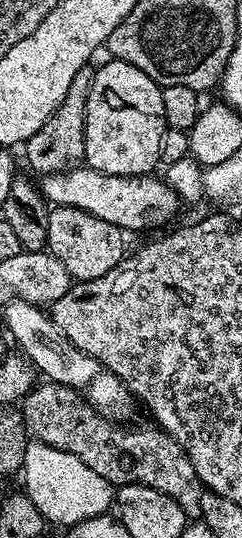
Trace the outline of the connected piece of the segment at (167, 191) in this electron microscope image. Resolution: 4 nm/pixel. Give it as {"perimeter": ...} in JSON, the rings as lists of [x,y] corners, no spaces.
{"perimeter":[[[81,165],[64,173],[41,175],[38,186],[49,204],[94,213],[94,217],[102,217],[102,221],[110,221],[110,225],[131,233],[131,231],[144,231],[147,227],[156,227],[176,215],[176,205],[178,206],[176,192],[163,178],[156,178],[155,174],[111,175]]]}

